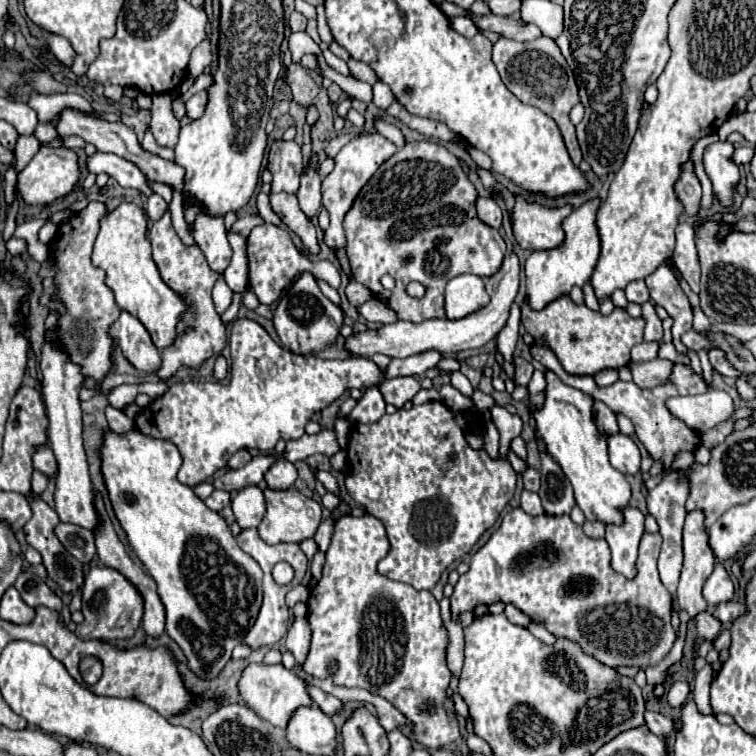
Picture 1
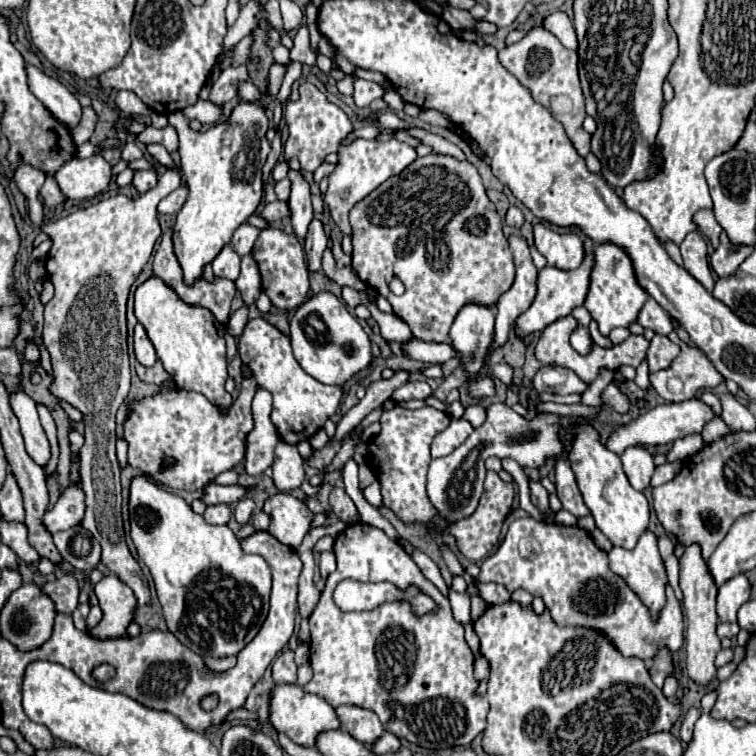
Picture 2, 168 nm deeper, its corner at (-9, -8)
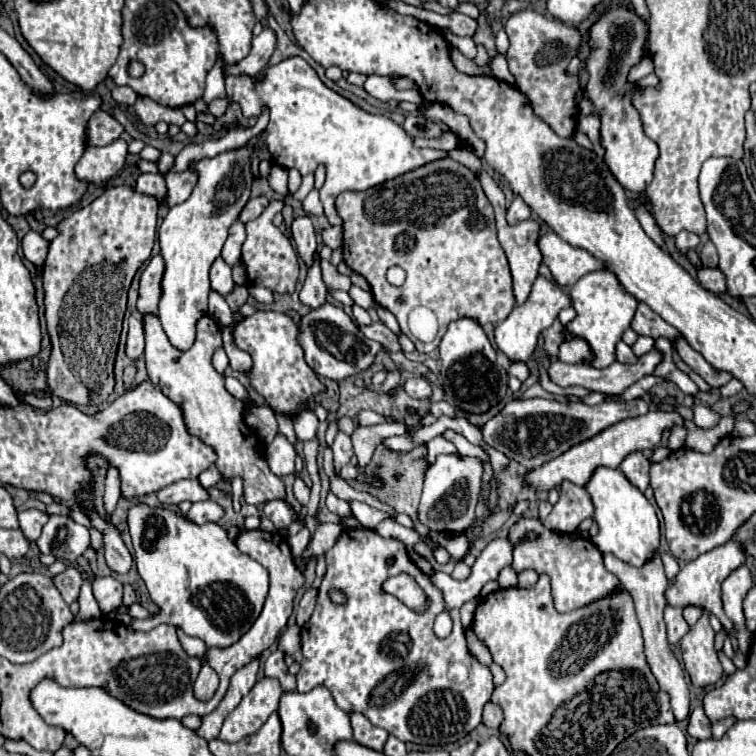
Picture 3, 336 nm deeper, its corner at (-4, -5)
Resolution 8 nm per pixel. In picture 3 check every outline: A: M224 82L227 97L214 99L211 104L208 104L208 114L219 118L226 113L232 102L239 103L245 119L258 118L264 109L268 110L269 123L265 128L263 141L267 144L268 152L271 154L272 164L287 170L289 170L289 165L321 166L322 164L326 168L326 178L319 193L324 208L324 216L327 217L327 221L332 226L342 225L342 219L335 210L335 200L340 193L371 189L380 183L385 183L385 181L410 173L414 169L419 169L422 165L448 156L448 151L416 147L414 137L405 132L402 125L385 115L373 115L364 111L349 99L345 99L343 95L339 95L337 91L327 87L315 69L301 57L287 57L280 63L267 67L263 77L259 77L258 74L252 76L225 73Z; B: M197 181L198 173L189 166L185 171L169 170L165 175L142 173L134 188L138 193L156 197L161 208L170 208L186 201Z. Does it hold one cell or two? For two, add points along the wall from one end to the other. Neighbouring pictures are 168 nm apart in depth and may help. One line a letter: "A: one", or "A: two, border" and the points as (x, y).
A: one
B: two, border (164, 175), (163, 178), (167, 191), (166, 206)

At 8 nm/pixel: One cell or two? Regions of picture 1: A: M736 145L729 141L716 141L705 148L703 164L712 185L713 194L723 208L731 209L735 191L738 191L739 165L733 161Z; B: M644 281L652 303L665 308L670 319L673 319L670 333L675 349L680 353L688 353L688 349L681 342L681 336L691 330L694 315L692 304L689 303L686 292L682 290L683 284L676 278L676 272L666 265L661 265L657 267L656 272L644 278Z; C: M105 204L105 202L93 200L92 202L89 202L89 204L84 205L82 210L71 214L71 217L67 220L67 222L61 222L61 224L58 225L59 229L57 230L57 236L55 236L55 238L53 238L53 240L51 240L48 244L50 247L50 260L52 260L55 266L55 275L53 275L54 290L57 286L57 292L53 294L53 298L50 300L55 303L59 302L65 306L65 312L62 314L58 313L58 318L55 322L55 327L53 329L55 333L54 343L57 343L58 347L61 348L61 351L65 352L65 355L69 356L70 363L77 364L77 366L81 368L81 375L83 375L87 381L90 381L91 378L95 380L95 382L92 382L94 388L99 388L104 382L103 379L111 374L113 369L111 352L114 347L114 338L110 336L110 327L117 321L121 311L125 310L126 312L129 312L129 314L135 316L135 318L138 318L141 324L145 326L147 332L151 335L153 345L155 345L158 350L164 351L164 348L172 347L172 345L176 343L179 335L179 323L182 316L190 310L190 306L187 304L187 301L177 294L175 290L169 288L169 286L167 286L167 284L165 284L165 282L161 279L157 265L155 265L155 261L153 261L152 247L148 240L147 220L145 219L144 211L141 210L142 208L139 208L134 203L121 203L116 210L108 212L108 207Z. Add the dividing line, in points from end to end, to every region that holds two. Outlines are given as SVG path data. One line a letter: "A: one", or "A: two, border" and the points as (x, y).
A: one
B: one
C: two, border (109, 212), (100, 222), (91, 261), (105, 273), (104, 282), (112, 290), (121, 310)

